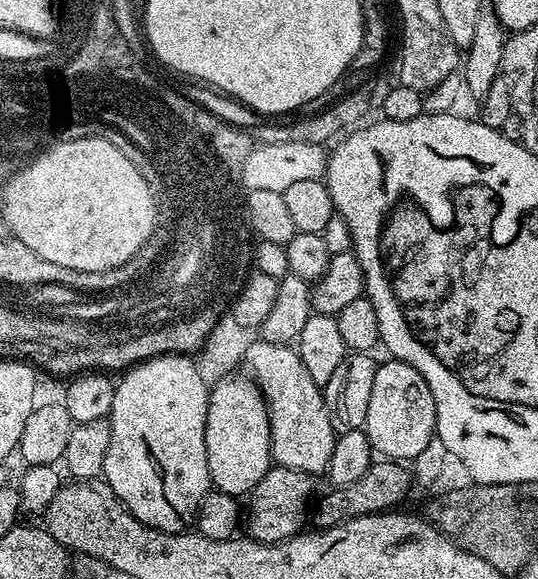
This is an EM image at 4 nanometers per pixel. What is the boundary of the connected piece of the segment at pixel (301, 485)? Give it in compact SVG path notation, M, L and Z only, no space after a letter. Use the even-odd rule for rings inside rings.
M277 465L269 468L248 494L250 501L248 505L246 503L246 525L248 521L249 536L260 542L280 542L301 532L310 515L312 481L313 478L300 469Z

